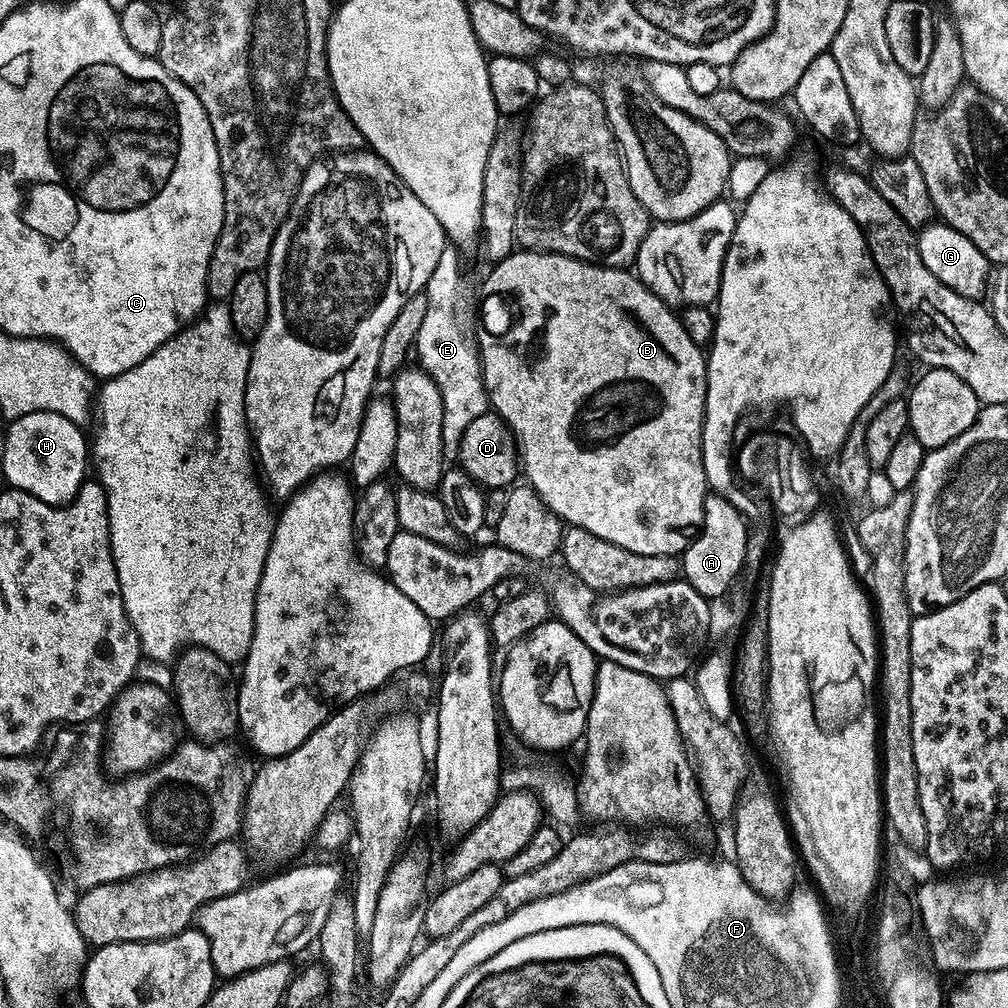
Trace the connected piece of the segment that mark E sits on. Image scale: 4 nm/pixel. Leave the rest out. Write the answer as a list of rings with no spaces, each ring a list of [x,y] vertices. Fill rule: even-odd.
[[[437,270],[434,274],[430,274],[430,278],[426,282],[426,286],[424,287],[424,293],[426,294],[426,315],[423,318],[422,326],[418,329],[418,338],[416,339],[416,347],[414,349],[415,355],[418,357],[420,355],[420,364],[419,367],[422,369],[425,374],[430,377],[430,379],[434,382],[434,386],[438,386],[438,394],[442,394],[442,442],[444,443],[444,454],[445,457],[448,458],[456,458],[460,455],[460,443],[462,442],[462,434],[466,434],[466,426],[470,426],[470,422],[474,422],[474,418],[478,418],[482,415],[482,413],[489,411],[490,408],[490,397],[488,394],[488,389],[484,387],[484,371],[480,369],[480,353],[478,351],[478,341],[474,335],[473,329],[470,327],[470,320],[469,320],[469,328],[468,328],[468,320],[466,317],[463,316],[462,313],[460,313],[460,299],[464,296],[464,286],[460,282],[460,276],[456,272],[444,272],[445,270]]]

